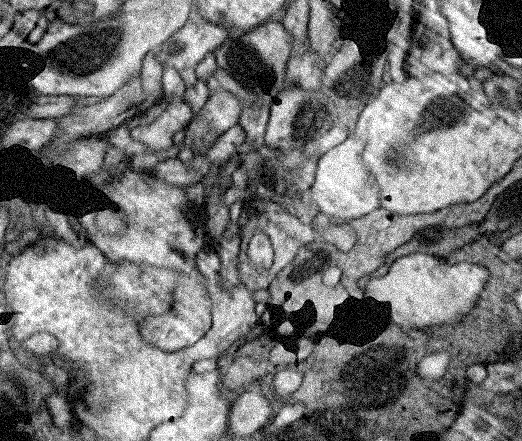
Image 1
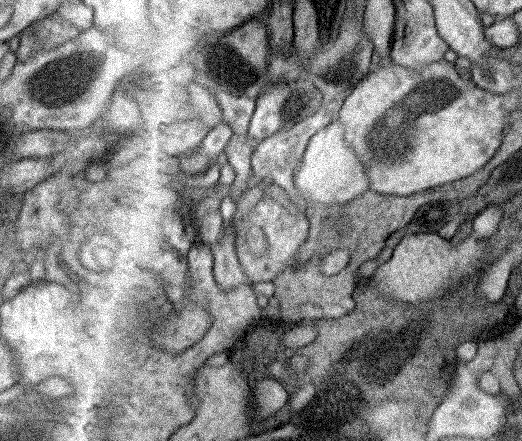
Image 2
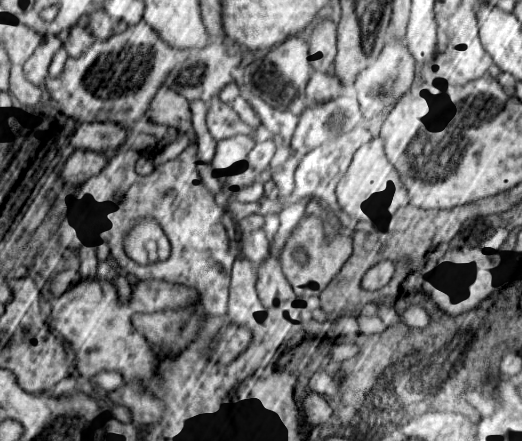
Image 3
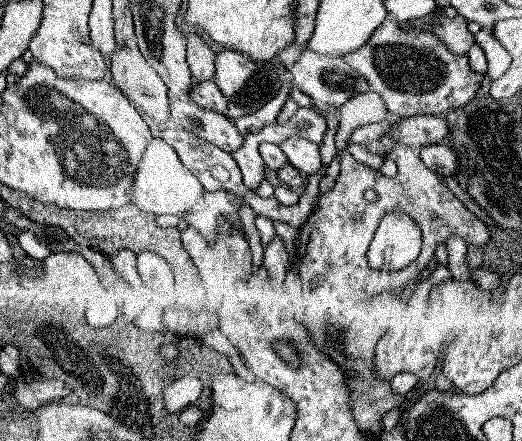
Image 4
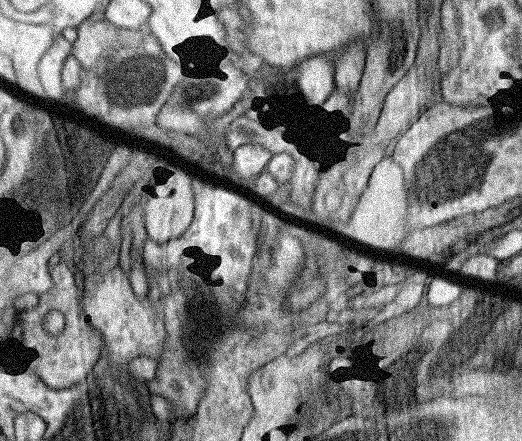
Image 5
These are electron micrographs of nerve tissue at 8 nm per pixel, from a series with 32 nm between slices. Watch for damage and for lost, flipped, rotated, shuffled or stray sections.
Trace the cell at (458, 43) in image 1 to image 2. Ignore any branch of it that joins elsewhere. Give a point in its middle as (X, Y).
(458, 22)

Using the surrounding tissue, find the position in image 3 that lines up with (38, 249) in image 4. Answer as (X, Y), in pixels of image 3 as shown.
(491, 241)

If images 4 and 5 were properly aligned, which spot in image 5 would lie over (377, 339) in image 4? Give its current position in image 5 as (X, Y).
(163, 322)

